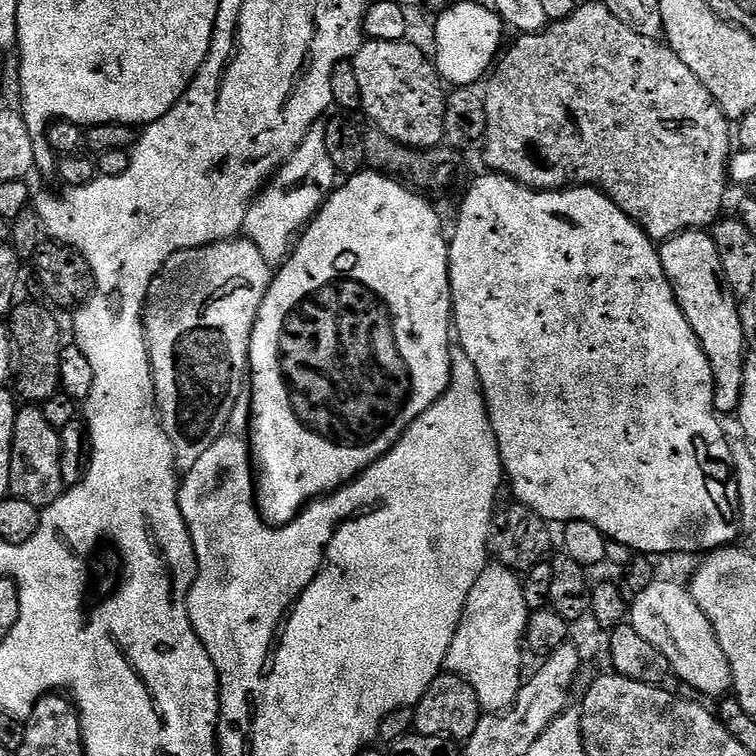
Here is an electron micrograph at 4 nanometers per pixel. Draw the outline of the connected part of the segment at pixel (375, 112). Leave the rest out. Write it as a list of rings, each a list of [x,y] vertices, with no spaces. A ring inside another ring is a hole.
[[[365,39],[352,60],[354,74],[357,75],[360,91],[360,108],[365,112],[382,134],[397,140],[406,147],[429,149],[444,140],[444,102],[446,88],[436,73],[436,65],[424,57],[424,52],[404,40],[386,42],[385,40]]]

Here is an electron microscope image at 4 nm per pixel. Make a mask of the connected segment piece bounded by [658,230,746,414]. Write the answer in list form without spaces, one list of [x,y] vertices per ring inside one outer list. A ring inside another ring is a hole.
[[[689,230],[687,232],[679,232],[677,236],[672,236],[670,239],[663,241],[659,245],[658,251],[660,253],[660,261],[664,267],[664,273],[667,274],[668,281],[672,283],[672,293],[676,296],[678,306],[682,310],[686,322],[690,322],[690,326],[694,330],[694,334],[698,338],[698,342],[712,367],[714,403],[717,413],[735,413],[742,394],[742,368],[746,355],[746,341],[740,315],[736,309],[735,299],[729,295],[725,285],[722,283],[720,259],[718,258],[716,244],[707,231]]]

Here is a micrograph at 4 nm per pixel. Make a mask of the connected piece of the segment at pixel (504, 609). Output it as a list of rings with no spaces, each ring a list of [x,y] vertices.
[[[495,562],[484,567],[466,598],[460,625],[444,659],[444,668],[471,686],[485,713],[497,713],[508,707],[522,685],[520,644],[522,648],[530,611],[521,577],[516,576],[519,575],[513,569]]]

